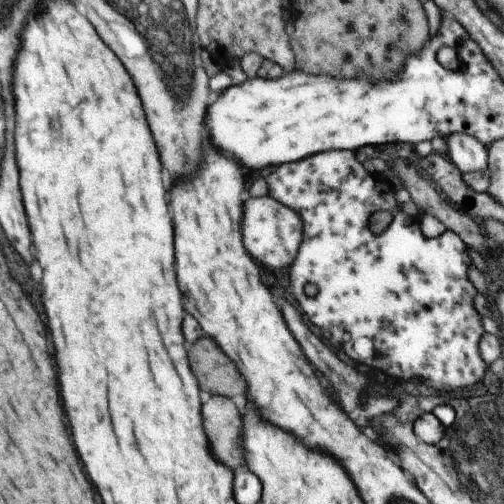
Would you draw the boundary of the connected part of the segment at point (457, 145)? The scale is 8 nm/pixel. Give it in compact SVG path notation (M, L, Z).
M451 133L443 139L446 144L445 155L461 173L487 170L486 146L475 137L465 133Z

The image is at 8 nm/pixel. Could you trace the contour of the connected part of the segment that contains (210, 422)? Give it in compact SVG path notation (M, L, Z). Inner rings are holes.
M221 395L209 397L203 396L203 430L207 430L207 440L215 458L219 458L219 462L223 460L227 468L245 466L241 418L235 404Z

